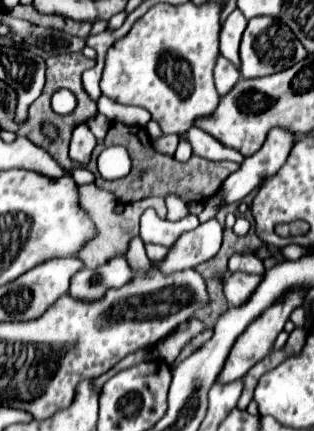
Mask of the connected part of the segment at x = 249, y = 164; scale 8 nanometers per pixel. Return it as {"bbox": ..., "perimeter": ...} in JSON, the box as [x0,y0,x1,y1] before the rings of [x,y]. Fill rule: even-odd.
{"bbox":[220,128,294,206],"perimeter":[[[280,128],[272,130],[268,134],[268,140],[264,142],[264,148],[260,152],[248,156],[240,170],[230,174],[222,188],[220,188],[220,206],[232,204],[232,202],[242,202],[252,190],[256,190],[268,176],[274,176],[280,166],[286,162],[294,140],[290,134],[282,132]]]}

